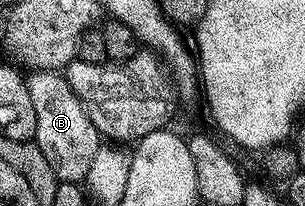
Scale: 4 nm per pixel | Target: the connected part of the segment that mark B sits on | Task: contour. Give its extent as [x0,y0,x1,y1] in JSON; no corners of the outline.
[27,71,103,184]

